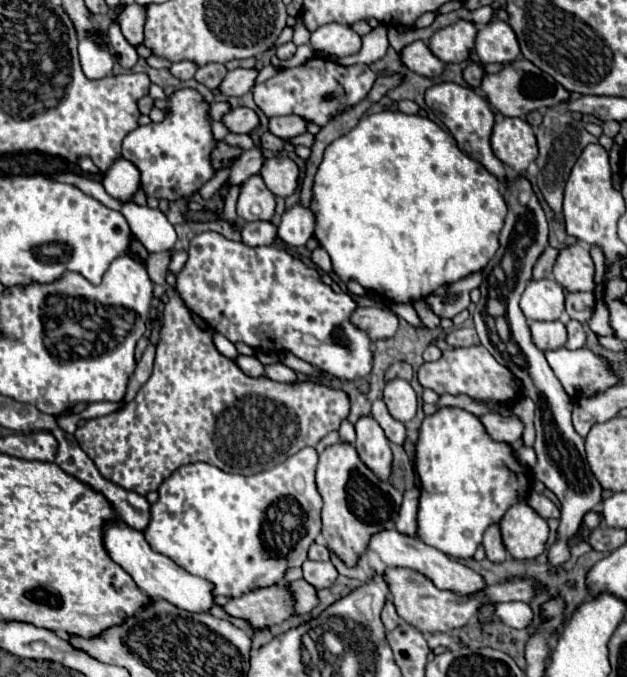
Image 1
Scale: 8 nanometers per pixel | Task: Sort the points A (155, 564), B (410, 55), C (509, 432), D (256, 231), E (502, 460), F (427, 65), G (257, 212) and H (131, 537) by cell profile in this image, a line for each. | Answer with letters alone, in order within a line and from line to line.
A H
B F
C
D
E
G

